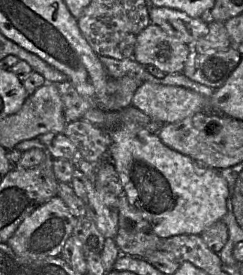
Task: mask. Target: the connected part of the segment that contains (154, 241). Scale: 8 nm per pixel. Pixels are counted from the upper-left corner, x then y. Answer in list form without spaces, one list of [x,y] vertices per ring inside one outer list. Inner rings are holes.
[[[124,192],[117,197],[117,201],[118,231],[114,241],[121,253],[144,258],[154,251],[161,250],[163,239],[132,209]]]

